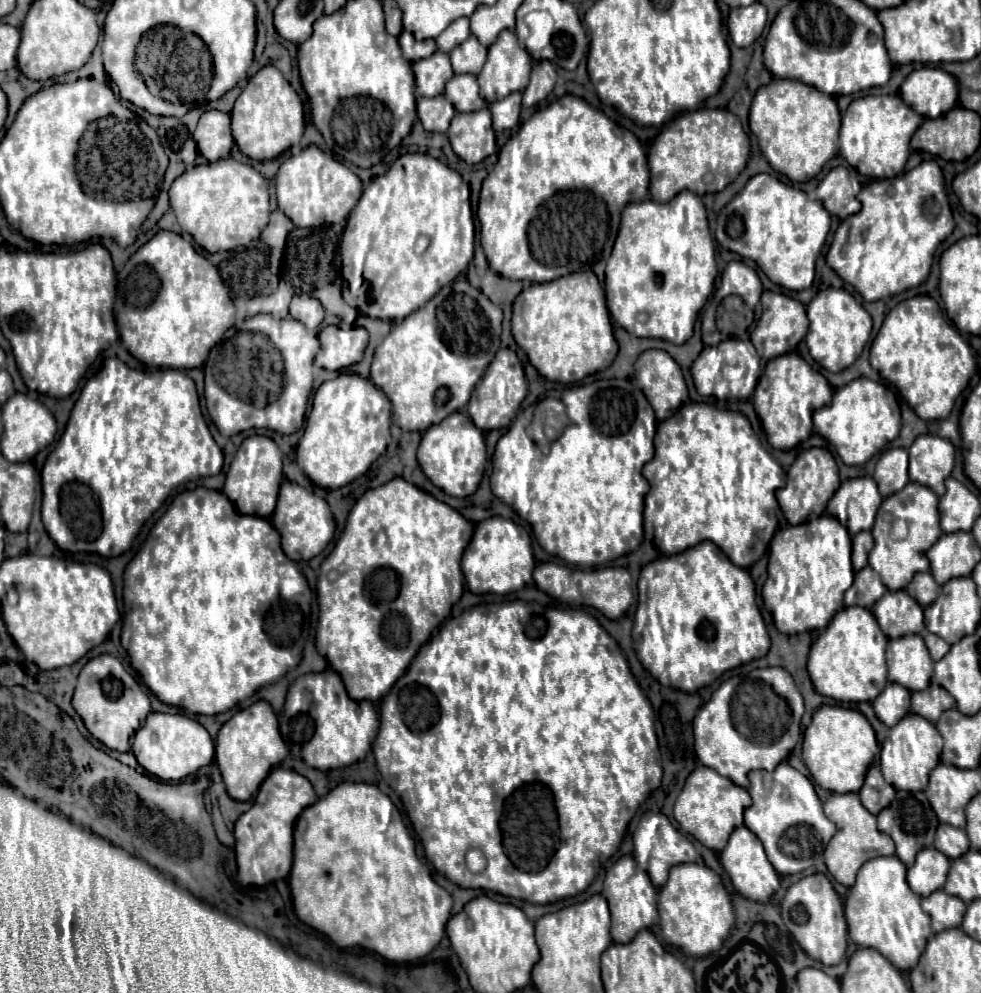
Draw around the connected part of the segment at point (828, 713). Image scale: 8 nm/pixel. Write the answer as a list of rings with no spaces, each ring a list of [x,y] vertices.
[[[824,705],[814,713],[812,723],[804,731],[802,759],[814,781],[832,793],[858,793],[878,751],[880,747],[872,725],[854,709]]]

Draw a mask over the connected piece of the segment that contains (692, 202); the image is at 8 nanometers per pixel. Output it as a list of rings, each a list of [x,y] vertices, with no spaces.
[[[680,191],[670,203],[648,199],[624,207],[618,239],[606,263],[604,291],[612,319],[630,335],[686,343],[716,275],[706,209],[696,193]]]

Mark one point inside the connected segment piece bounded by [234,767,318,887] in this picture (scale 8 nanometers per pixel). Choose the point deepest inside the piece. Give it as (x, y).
(264, 834)

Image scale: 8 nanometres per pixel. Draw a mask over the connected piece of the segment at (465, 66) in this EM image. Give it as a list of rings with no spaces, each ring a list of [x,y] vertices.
[[[470,35],[466,43],[460,43],[458,47],[454,47],[454,51],[450,51],[450,61],[456,75],[462,75],[462,73],[478,75],[486,63],[486,47],[482,47],[478,39]]]

